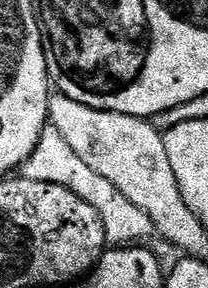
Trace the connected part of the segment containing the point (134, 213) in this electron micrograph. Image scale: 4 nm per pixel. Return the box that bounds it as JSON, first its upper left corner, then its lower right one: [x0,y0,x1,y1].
[20,126,155,246]

